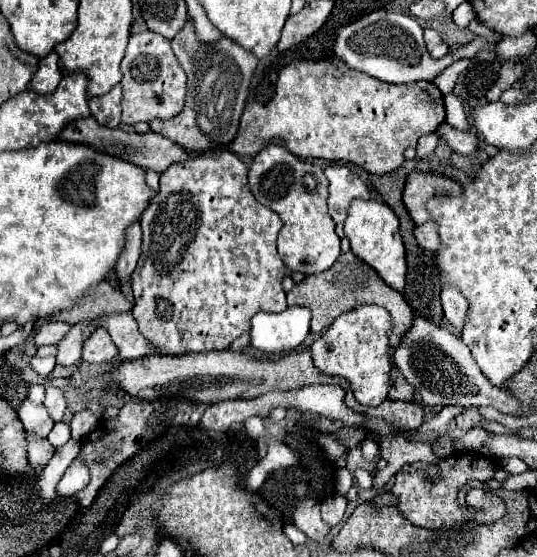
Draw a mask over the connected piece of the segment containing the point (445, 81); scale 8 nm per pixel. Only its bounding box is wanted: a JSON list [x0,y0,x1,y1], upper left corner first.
[433,58,470,95]

